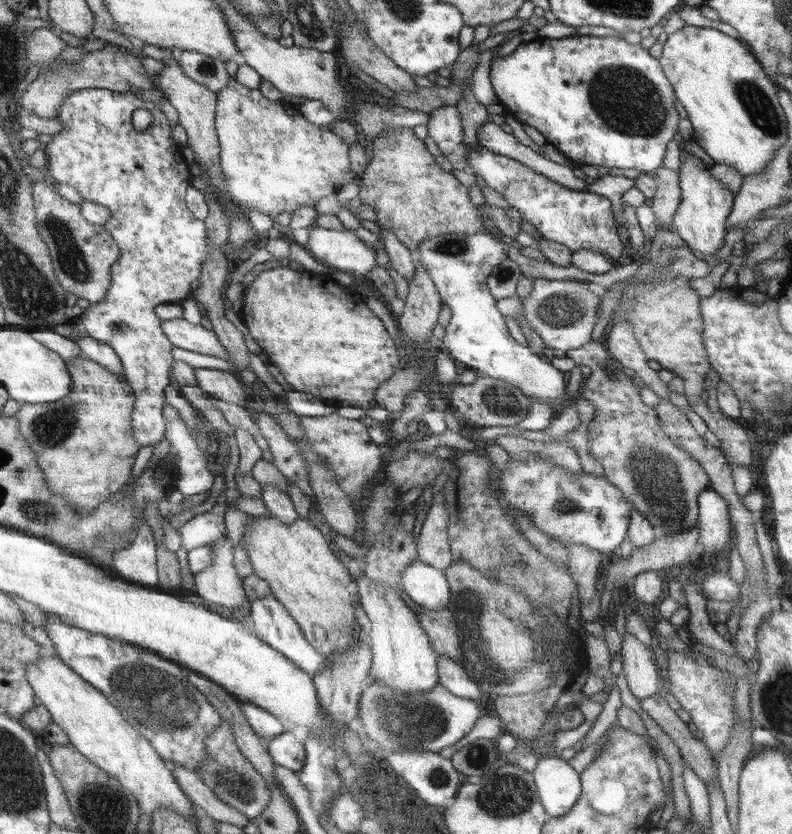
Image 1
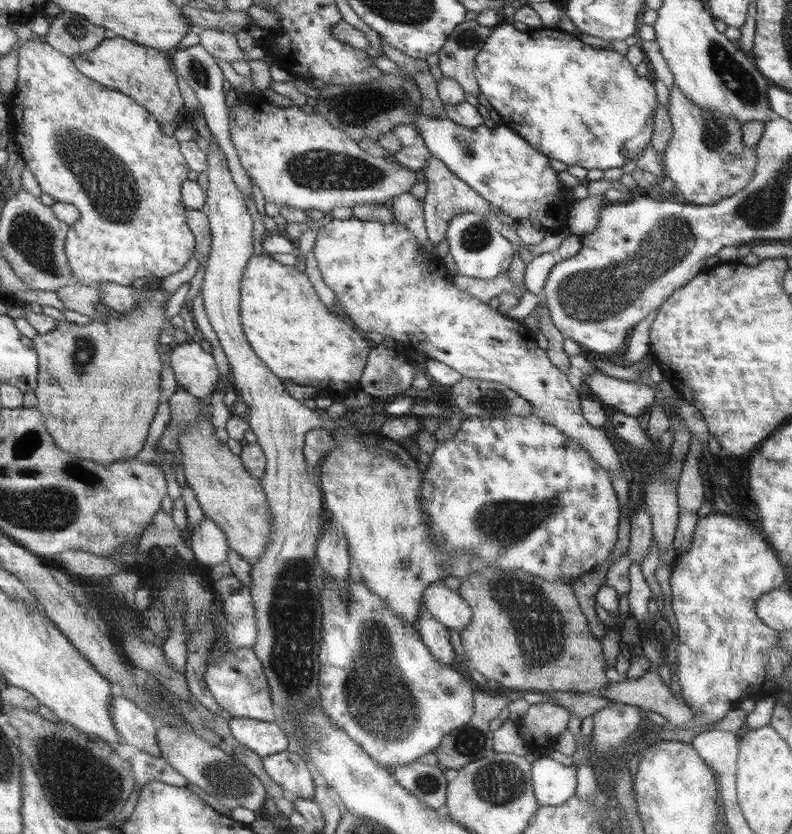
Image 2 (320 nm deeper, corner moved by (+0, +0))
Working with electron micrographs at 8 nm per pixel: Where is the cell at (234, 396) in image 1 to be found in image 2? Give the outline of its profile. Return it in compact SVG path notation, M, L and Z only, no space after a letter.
M189 340L171 349L169 364L177 384L200 399L212 395L218 382L218 368L214 358L202 350L202 344Z

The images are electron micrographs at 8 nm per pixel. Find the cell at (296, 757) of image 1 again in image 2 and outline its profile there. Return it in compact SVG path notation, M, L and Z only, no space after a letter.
M230 717L228 724L234 738L260 756L268 756L288 748L289 738L278 725L259 720Z

